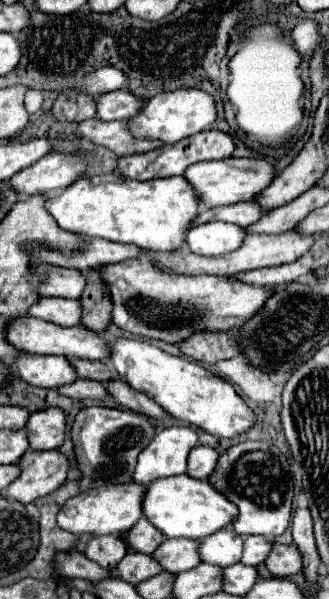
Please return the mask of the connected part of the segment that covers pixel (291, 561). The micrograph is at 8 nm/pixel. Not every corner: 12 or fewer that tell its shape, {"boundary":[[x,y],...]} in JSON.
{"boundary":[[275,542],[265,568],[277,578],[301,570],[299,550]]}

